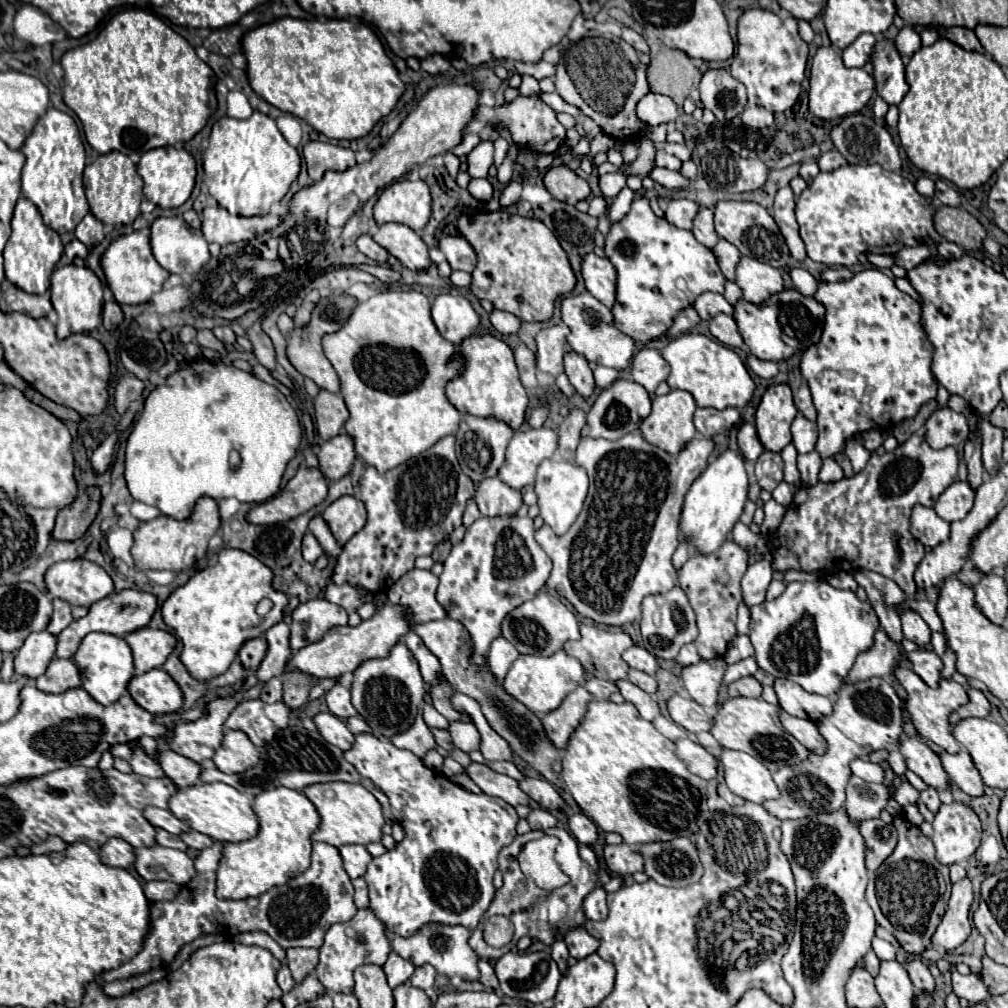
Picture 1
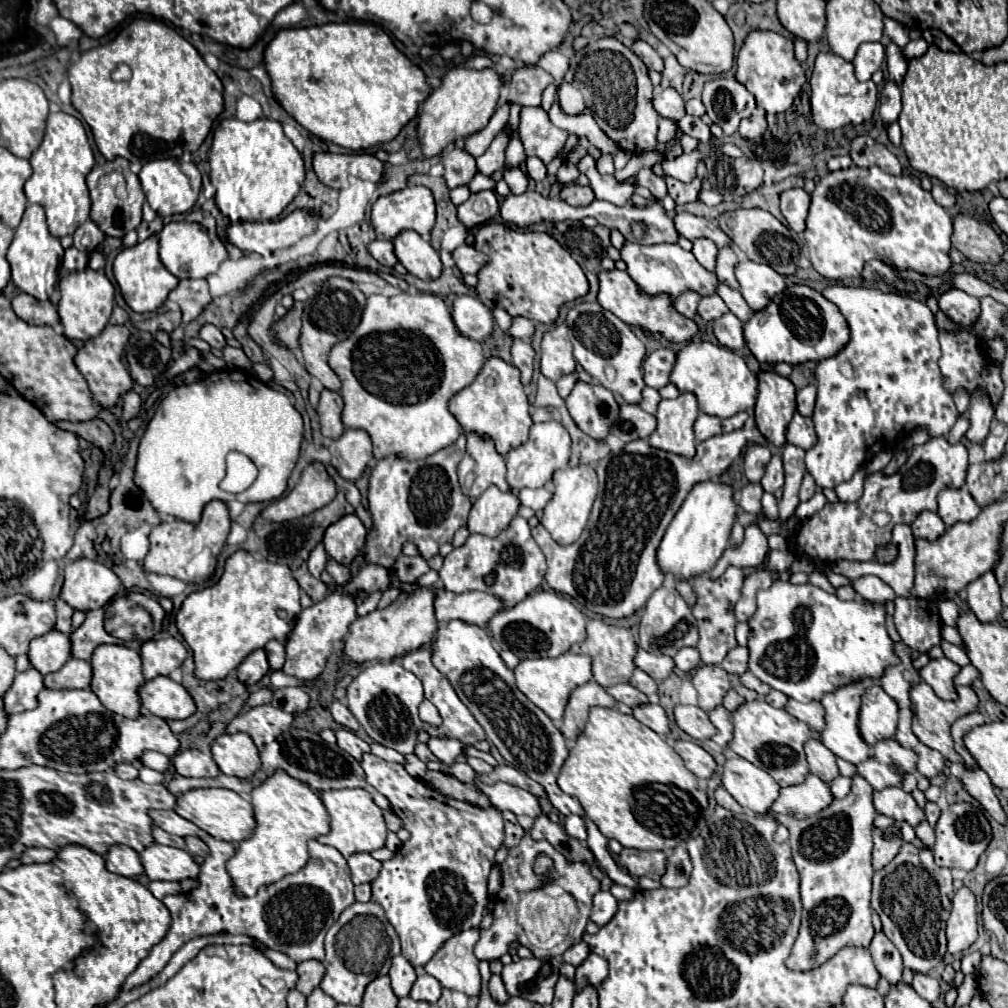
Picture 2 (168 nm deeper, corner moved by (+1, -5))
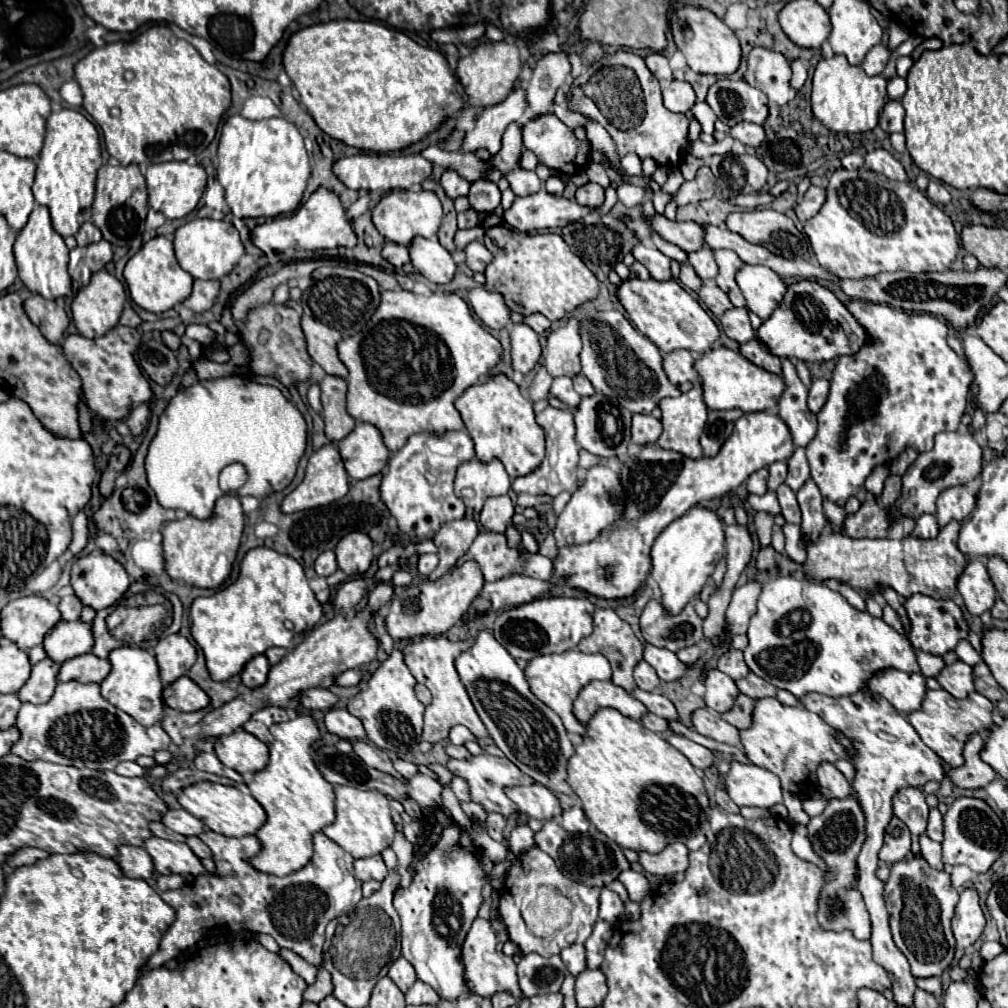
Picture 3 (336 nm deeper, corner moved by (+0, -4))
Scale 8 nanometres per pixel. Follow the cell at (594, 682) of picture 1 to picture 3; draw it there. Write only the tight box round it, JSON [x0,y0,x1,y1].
[631,690,679,720]

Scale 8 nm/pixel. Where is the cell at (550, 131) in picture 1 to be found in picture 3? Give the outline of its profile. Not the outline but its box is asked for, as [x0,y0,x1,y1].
[523,114,591,176]

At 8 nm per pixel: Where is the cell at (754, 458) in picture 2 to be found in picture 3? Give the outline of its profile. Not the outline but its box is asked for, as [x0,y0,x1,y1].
[747,468,769,496]

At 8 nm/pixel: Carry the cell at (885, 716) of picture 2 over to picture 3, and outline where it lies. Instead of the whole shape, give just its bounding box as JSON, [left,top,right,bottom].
[867,668,927,714]

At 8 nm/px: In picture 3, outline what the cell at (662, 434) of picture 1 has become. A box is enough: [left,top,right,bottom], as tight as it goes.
[659,382,707,458]

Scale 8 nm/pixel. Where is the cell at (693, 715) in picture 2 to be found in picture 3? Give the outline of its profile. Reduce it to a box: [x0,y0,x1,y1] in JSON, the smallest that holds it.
[693,708,739,744]

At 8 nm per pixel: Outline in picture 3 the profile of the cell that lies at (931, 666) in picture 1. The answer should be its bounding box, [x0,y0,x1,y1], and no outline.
[937,660,973,698]

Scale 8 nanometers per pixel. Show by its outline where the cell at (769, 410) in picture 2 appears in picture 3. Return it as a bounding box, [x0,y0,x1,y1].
[739,338,781,374]

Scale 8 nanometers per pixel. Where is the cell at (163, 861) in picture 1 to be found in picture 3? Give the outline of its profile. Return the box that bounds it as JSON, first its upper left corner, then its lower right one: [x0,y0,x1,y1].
[143,836,207,876]

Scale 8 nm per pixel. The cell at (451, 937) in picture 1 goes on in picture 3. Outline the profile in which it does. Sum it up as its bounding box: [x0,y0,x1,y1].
[463,918,523,1000]

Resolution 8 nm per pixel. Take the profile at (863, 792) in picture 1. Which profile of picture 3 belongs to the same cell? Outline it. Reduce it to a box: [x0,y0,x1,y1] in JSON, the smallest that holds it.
[893,788,929,838]

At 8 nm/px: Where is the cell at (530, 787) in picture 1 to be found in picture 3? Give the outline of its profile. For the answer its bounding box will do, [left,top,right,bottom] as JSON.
[447,754,535,824]

